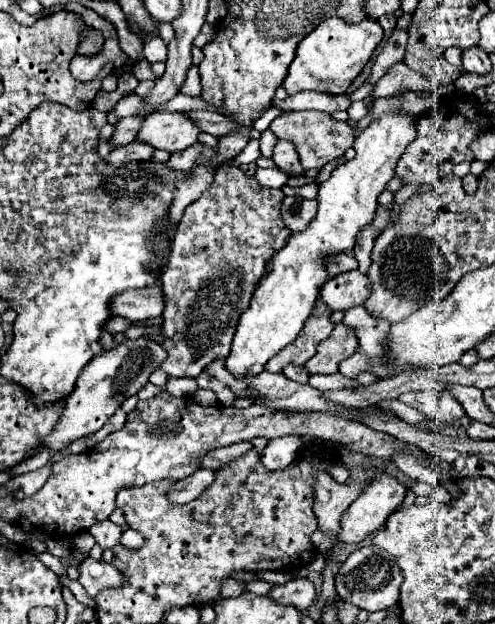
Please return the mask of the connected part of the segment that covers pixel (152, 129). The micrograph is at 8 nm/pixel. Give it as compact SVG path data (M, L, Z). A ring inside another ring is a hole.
M153 112L143 120L135 140L175 154L195 144L199 132L193 120L181 112Z

